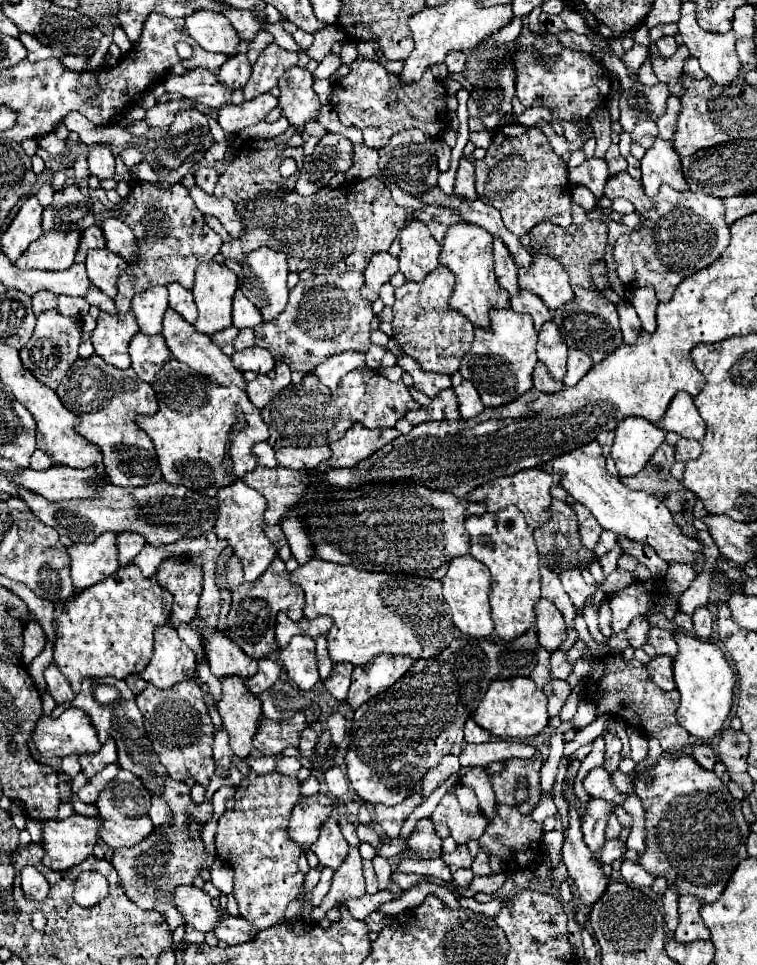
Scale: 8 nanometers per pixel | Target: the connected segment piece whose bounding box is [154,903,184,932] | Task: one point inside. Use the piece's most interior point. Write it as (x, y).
(173, 918)

